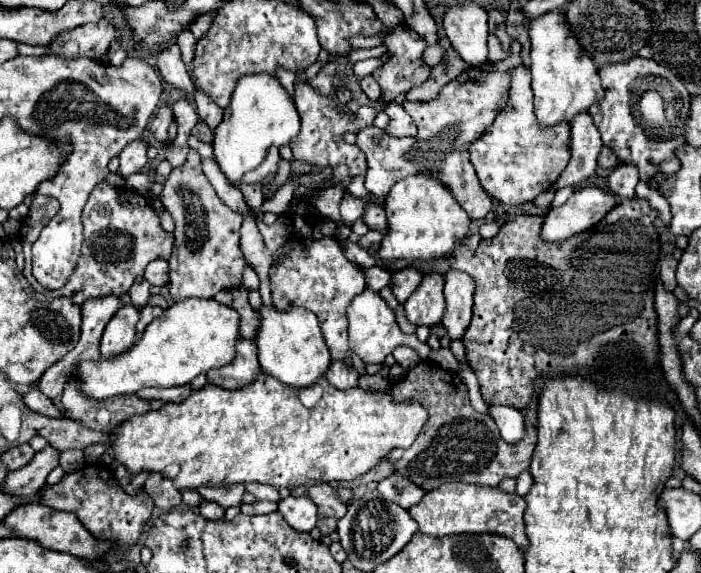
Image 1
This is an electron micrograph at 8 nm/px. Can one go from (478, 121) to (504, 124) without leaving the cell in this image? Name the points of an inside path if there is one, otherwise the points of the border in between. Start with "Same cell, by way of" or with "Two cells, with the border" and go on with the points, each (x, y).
Two cells, with the border (473, 139), (481, 137), (485, 128), (495, 121), (497, 114), (505, 107), (510, 84), (508, 72)

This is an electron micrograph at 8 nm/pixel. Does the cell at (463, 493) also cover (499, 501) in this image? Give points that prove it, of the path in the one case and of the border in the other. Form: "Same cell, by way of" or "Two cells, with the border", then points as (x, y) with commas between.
Same cell, by way of (481, 500)

